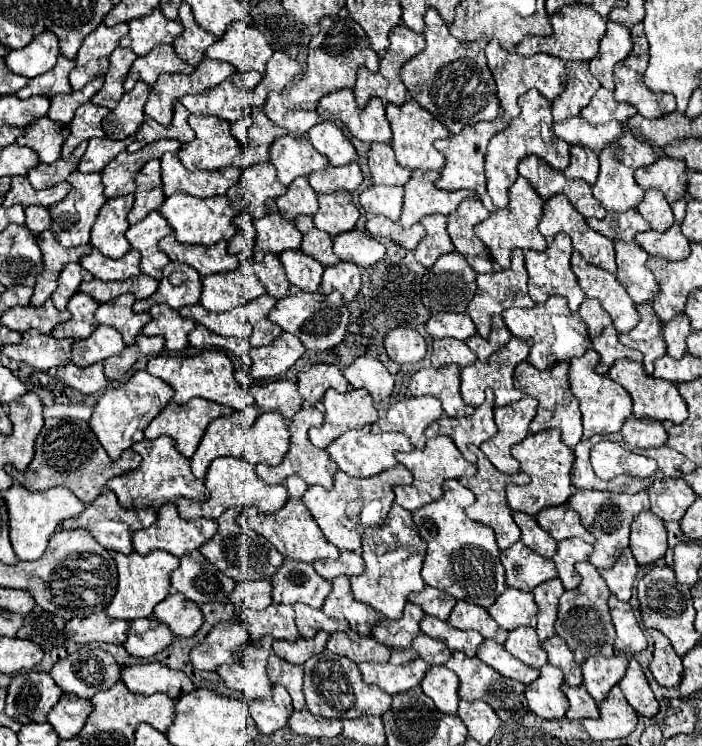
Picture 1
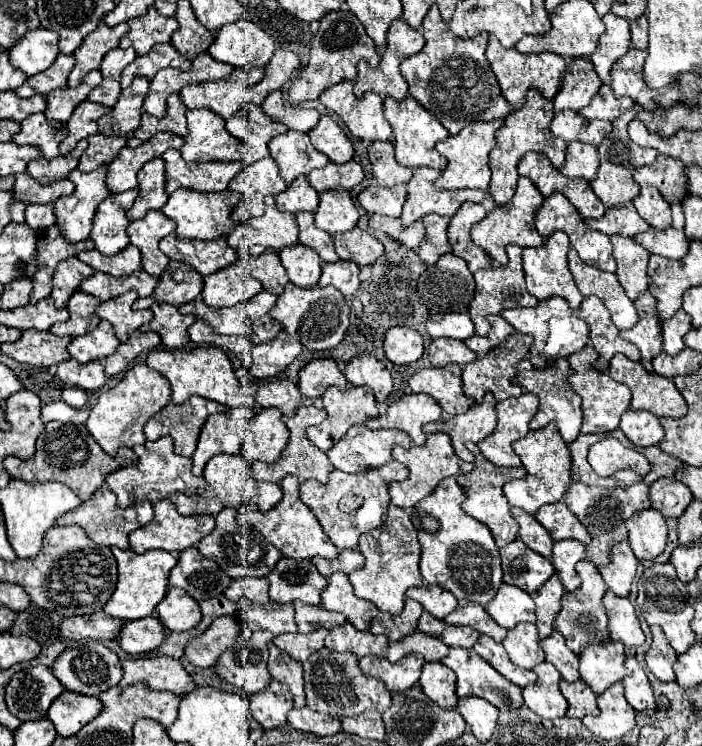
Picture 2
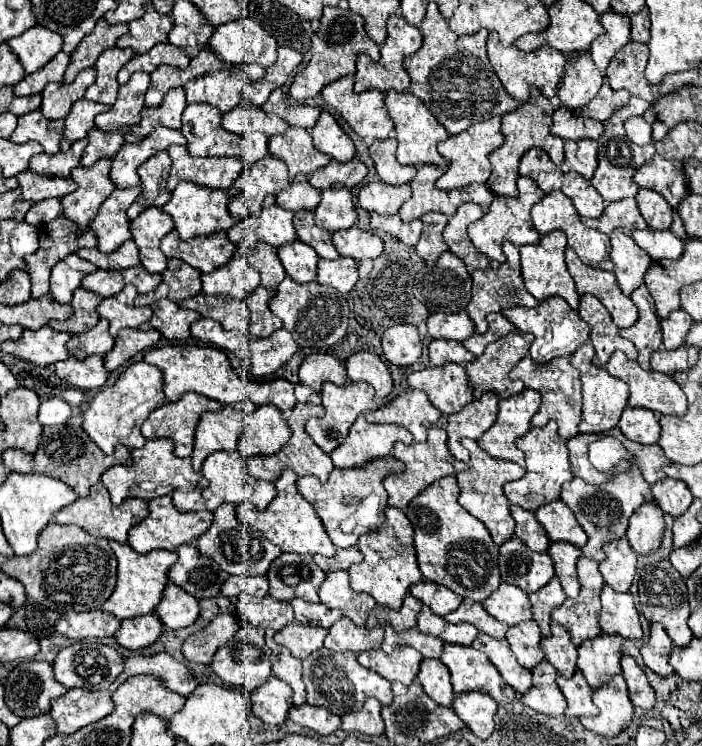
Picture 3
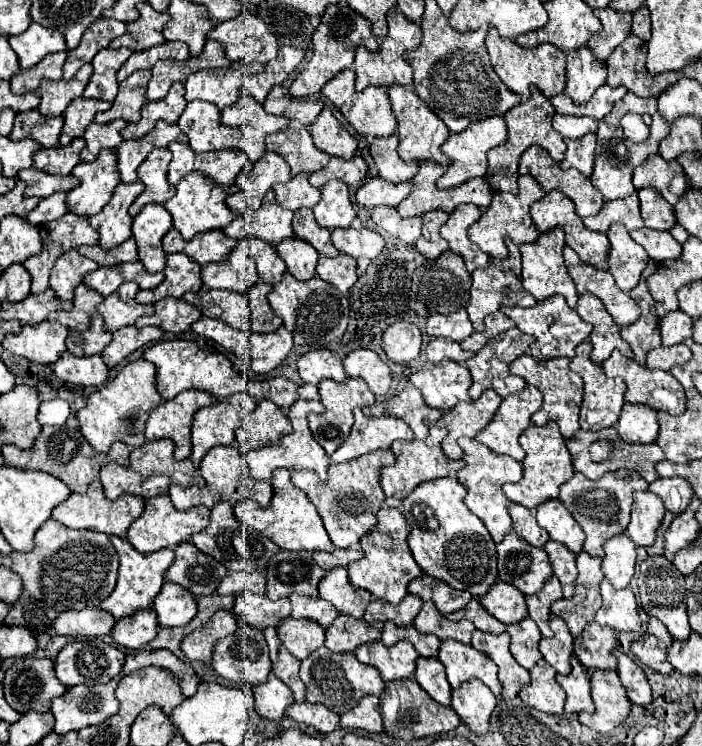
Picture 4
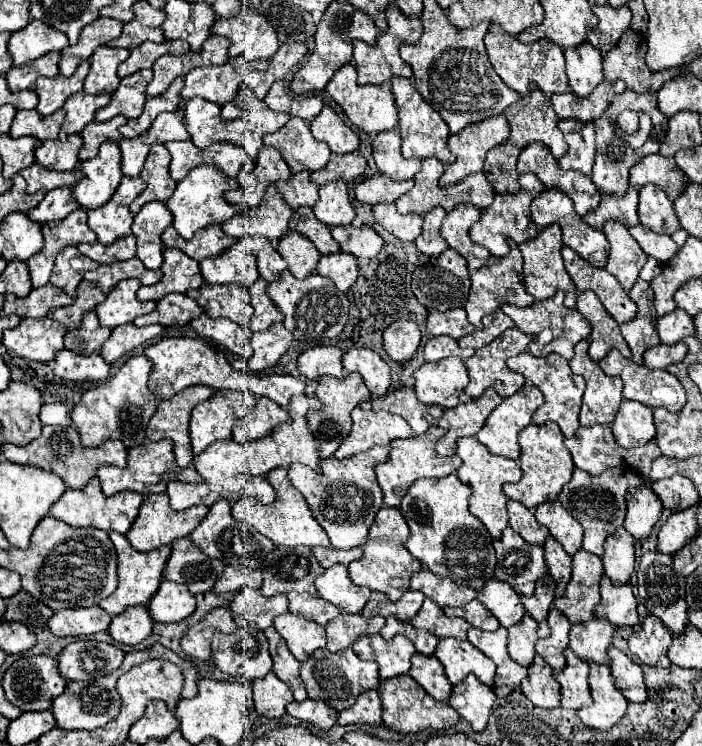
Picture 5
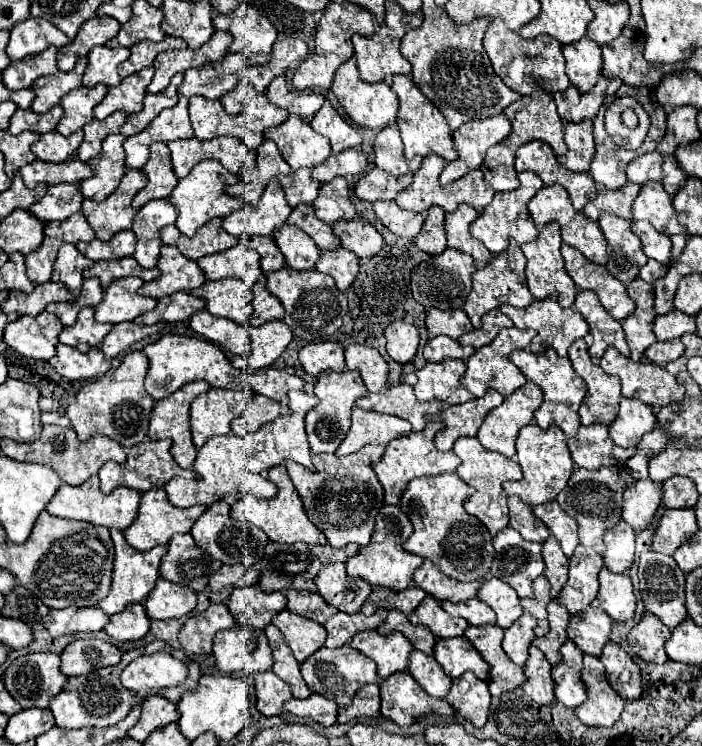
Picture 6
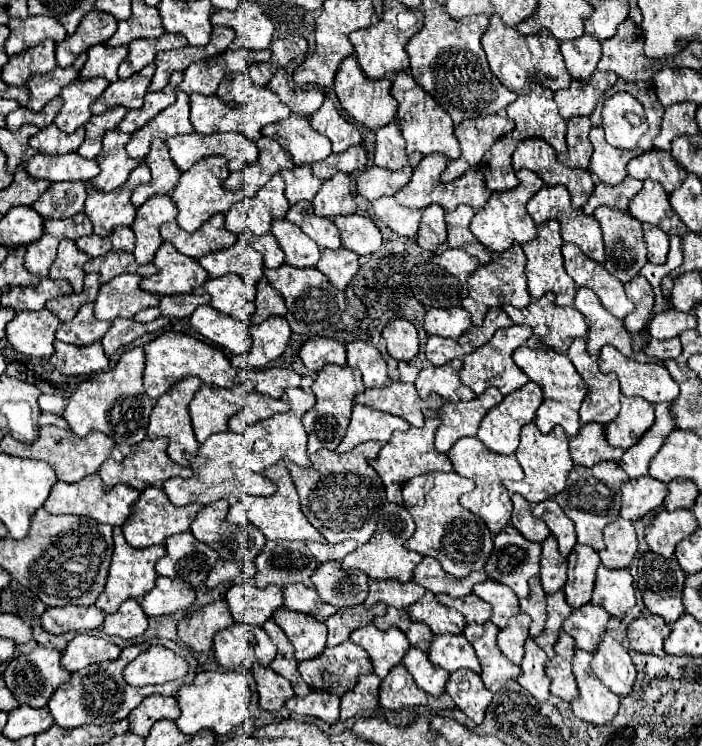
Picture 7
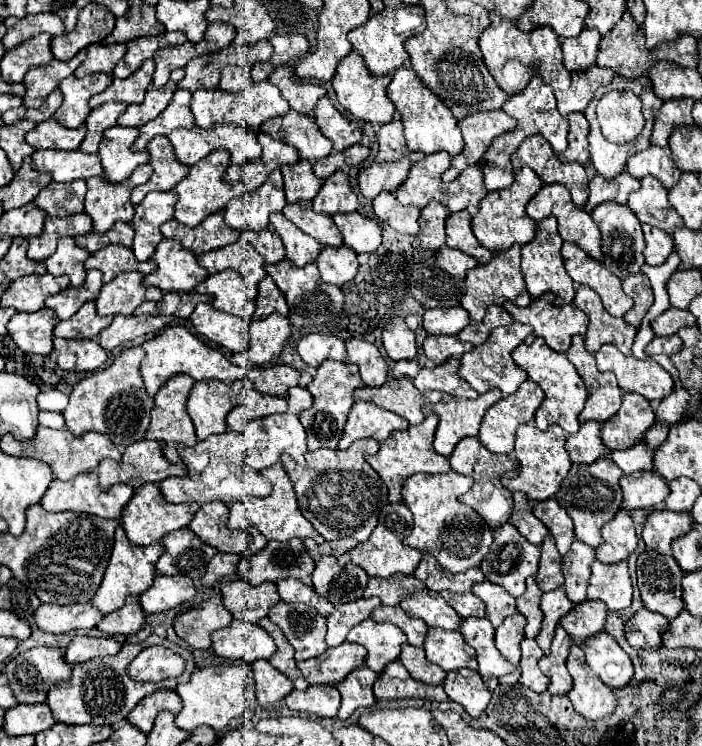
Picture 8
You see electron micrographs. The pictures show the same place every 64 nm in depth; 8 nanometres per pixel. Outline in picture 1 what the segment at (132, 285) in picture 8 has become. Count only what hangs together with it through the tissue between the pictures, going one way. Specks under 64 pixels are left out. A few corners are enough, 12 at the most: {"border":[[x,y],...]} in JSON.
{"border":[[132,294],[100,304],[96,320],[134,344],[148,312],[132,312]]}

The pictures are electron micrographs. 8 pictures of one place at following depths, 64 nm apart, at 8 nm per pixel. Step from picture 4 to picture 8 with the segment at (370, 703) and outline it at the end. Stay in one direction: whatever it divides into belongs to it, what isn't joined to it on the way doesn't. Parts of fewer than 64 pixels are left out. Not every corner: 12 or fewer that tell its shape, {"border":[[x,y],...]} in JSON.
{"border":[[356,668],[336,688],[342,694],[340,720],[370,708],[378,674]]}

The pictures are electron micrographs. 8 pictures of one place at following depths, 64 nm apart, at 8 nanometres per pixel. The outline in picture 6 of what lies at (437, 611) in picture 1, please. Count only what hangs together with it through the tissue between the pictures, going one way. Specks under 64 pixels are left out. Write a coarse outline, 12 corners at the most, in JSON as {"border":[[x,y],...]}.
{"border":[[430,560],[414,572],[414,584],[436,600],[476,596],[482,580],[452,580]]}

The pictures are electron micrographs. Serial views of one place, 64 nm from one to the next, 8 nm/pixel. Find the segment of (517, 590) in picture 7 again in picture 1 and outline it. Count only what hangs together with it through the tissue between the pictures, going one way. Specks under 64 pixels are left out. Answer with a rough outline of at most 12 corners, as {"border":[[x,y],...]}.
{"border":[[520,540],[502,550],[510,588],[532,592],[558,576],[552,560]]}

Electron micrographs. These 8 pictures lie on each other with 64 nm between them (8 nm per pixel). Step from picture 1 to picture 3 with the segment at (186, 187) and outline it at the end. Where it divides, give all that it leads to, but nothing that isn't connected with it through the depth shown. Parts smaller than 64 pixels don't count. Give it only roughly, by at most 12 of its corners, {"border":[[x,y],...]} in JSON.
{"border":[[168,148],[168,190],[182,180],[208,188],[230,188],[244,170],[244,158],[188,156]]}

